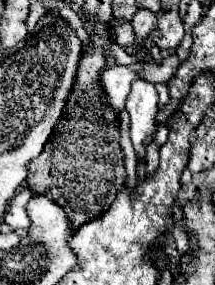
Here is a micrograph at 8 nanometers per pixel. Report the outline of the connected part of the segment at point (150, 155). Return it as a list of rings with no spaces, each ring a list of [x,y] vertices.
[[[151,142],[147,148],[147,174],[155,172],[157,166],[159,166],[159,146],[155,142]]]

